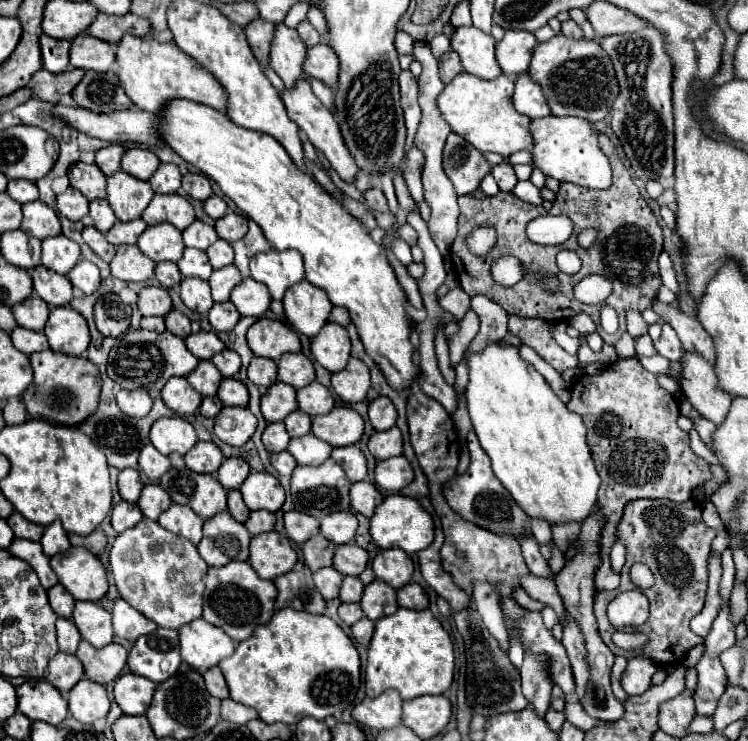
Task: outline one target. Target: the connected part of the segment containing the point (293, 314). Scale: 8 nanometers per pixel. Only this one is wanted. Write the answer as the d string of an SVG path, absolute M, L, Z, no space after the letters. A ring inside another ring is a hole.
M306 280L288 288L282 304L292 328L300 334L306 334L308 338L316 336L322 330L332 310L328 294L318 286L308 284Z

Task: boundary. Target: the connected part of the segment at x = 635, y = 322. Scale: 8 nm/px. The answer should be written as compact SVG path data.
M628 312L628 334L632 338L640 338L648 334L648 324L644 322L640 312Z

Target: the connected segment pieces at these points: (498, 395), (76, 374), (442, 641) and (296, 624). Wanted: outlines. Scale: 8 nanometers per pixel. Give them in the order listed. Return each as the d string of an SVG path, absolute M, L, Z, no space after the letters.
M488 344L484 352L468 358L470 380L466 386L468 412L480 446L492 460L492 470L514 502L530 516L546 520L550 526L566 522L584 522L596 506L600 476L596 472L582 416L570 412L566 404L552 392L548 382L518 356L516 346Z
M44 350L30 354L30 362L34 370L34 380L22 396L30 416L52 420L62 426L76 426L96 410L100 394L100 372L88 358Z
M398 608L394 614L384 616L376 620L376 630L372 636L372 642L368 646L368 664L364 670L364 684L366 684L366 696L376 698L388 688L394 688L400 692L402 700L412 700L424 694L444 694L454 676L454 648L448 632L442 628L442 624L432 616L430 610L408 610Z
M282 608L274 612L268 624L260 624L254 634L240 642L236 652L230 658L224 658L218 666L226 678L226 684L230 684L230 698L254 708L268 724L294 724L302 716L324 720L326 716L332 716L336 708L350 706L360 688L360 658L352 640L332 618L294 608Z

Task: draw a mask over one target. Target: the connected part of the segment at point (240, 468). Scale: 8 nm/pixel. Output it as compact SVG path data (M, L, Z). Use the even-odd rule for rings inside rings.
M226 458L216 472L216 478L226 490L236 490L242 486L248 474L250 474L250 466L246 464L244 458Z

